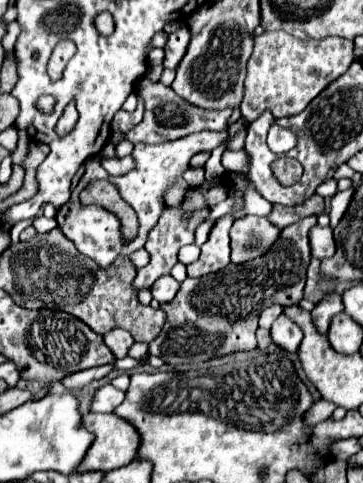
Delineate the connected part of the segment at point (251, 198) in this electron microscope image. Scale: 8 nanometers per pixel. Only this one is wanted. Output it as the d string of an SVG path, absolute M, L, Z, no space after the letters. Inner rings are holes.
M248 190L246 192L246 202L242 206L242 210L234 215L235 220L244 218L244 216L266 216L268 212L272 212L272 204L268 200L264 200L256 190Z

